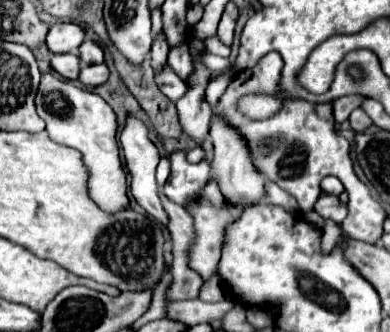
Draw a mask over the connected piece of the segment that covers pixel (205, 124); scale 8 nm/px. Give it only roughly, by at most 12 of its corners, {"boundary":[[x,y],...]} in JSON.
{"boundary":[[194,60],[190,90],[176,102],[180,128],[202,146],[212,124],[208,68]]}

